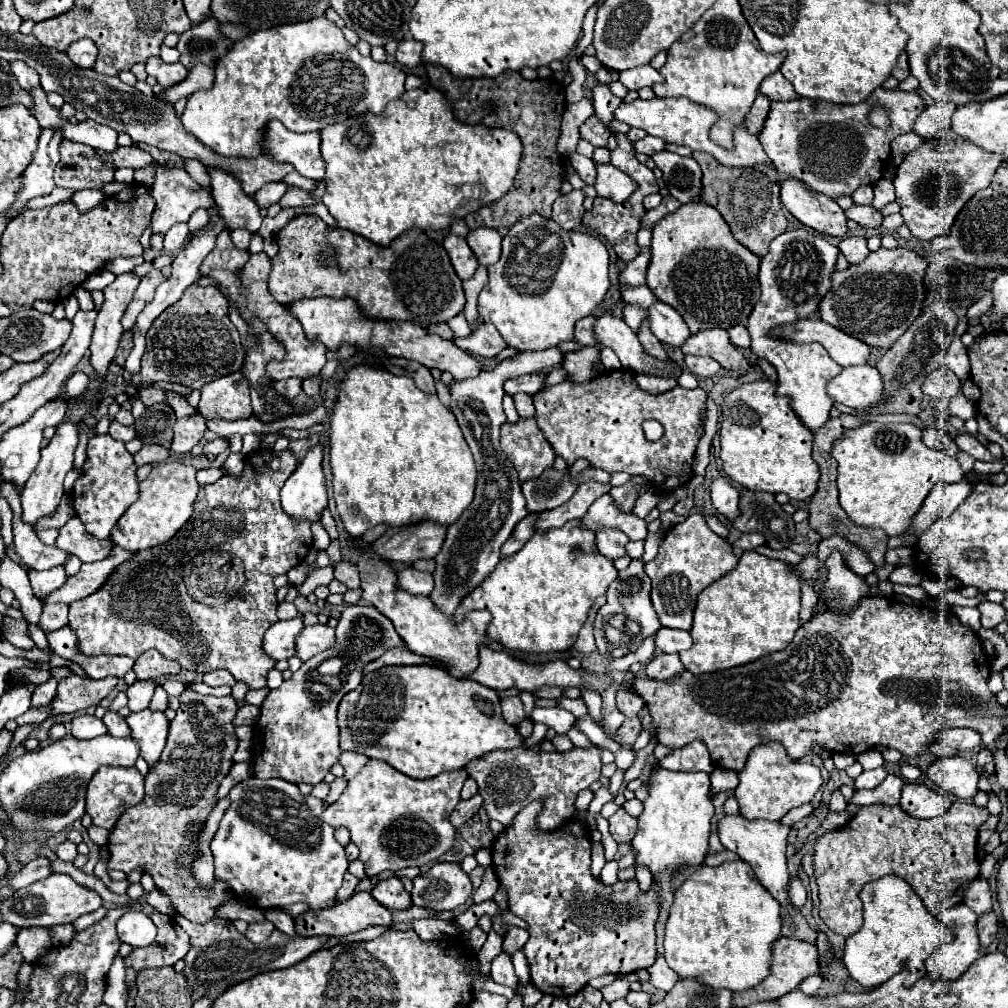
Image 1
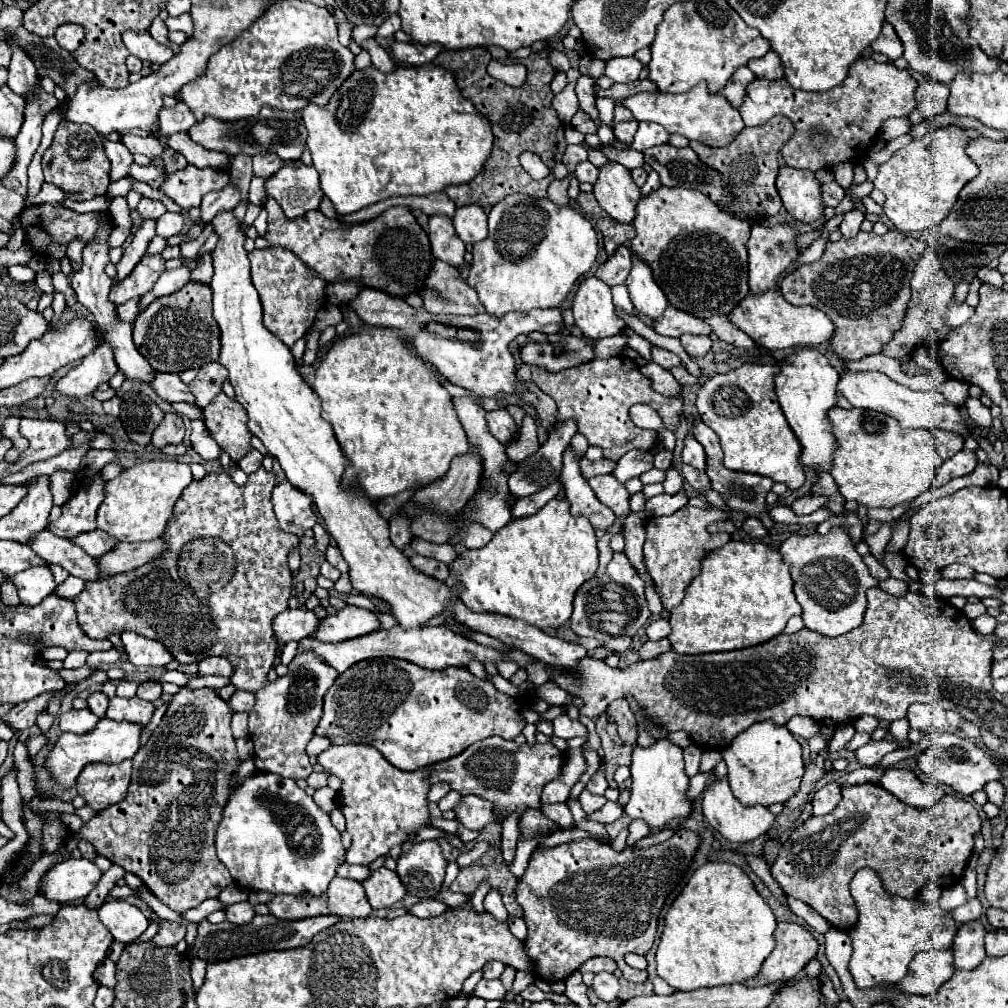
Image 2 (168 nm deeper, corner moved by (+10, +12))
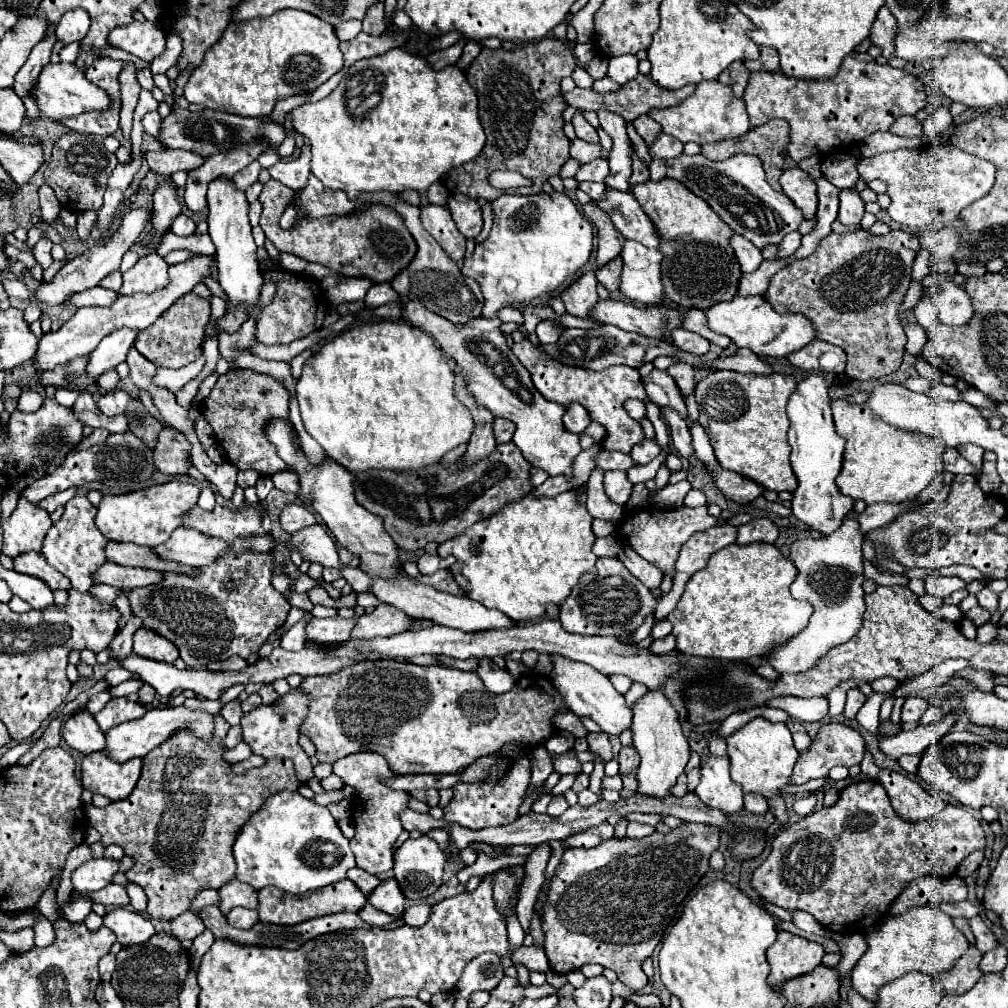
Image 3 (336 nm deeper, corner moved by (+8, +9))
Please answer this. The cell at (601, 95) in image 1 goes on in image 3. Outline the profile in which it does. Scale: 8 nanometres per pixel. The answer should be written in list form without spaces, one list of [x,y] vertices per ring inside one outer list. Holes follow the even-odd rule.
[[[595,203],[583,205],[583,213],[597,227],[597,235],[599,235],[597,261],[599,261],[599,265],[605,265],[605,263],[609,263],[611,259],[615,259],[621,253],[625,237],[613,227],[609,215],[605,211],[601,211]]]

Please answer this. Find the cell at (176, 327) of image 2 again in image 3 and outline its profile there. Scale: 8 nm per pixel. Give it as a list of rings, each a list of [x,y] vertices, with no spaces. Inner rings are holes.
[[[195,293],[183,295],[173,307],[169,307],[169,311],[165,311],[165,315],[161,315],[161,319],[157,319],[157,339],[151,339],[147,337],[147,333],[139,331],[135,347],[143,357],[147,357],[157,367],[171,367],[171,369],[185,367],[203,355],[201,345],[205,341],[205,327],[209,323],[209,317],[211,317],[209,299],[203,299]]]

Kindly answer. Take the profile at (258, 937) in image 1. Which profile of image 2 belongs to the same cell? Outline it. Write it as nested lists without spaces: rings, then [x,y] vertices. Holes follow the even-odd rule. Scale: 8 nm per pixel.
[[[237,902],[237,904],[227,906],[225,914],[227,914],[227,920],[233,924],[249,924],[255,916],[255,910],[249,902]]]

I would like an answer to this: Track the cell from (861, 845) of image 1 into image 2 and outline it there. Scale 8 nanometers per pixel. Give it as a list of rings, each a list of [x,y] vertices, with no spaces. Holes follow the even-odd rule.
[[[855,784],[841,788],[841,802],[825,816],[809,816],[797,826],[791,836],[781,844],[781,850],[771,866],[771,876],[787,896],[803,900],[817,910],[831,926],[839,930],[851,930],[859,918],[855,900],[849,892],[849,882],[861,868],[871,868],[879,874],[885,892],[891,896],[913,898],[923,884],[937,882],[941,888],[959,884],[967,858],[975,846],[975,834],[981,832],[981,818],[973,802],[953,794],[945,794],[933,808],[911,808],[895,798],[879,784]]]

